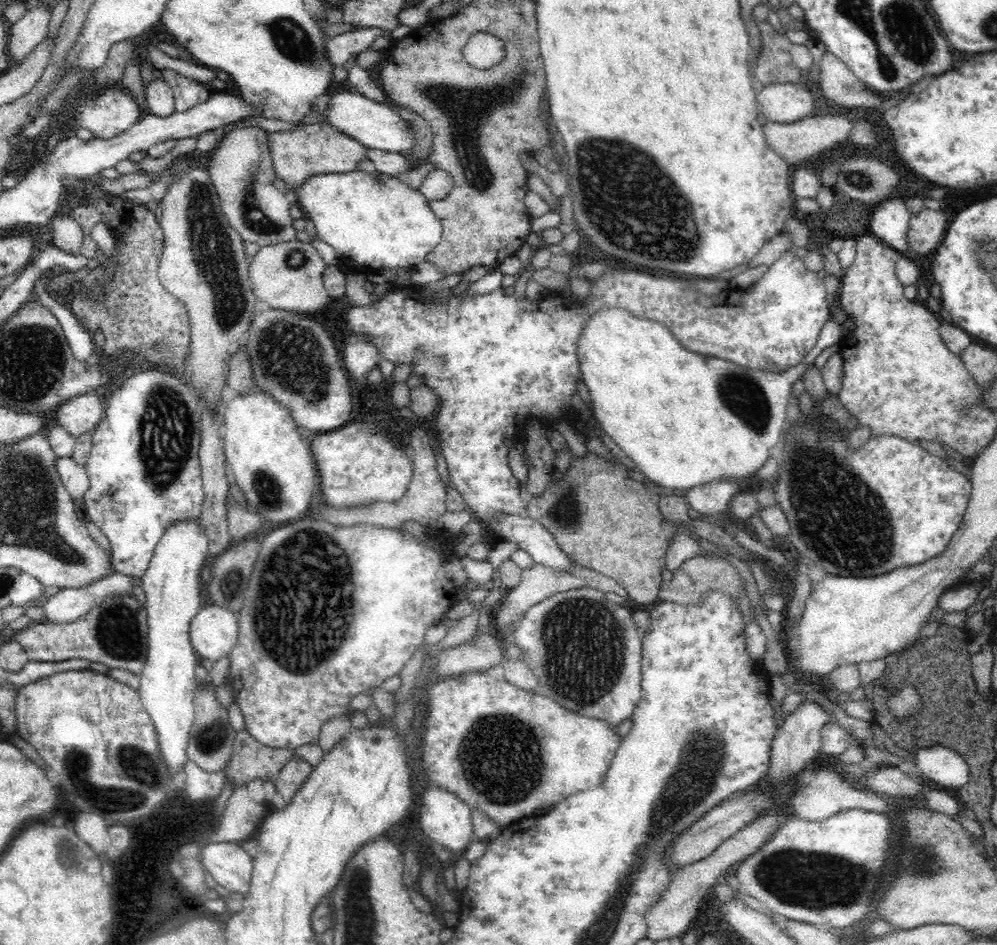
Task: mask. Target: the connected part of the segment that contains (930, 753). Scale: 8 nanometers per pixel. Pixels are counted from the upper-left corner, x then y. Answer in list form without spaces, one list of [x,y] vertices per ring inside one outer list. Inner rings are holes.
[[[942,745],[913,750],[914,764],[919,775],[948,788],[965,786],[970,779],[969,767],[958,753]]]

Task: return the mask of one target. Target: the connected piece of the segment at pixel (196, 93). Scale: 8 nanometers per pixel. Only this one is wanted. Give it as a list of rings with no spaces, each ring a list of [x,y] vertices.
[[[172,69],[160,70],[164,83],[168,84],[174,92],[175,112],[186,112],[190,108],[210,98],[210,90],[206,90],[202,83],[193,81],[184,75],[180,75]]]

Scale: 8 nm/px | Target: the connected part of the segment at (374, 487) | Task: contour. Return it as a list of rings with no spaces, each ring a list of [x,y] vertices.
[[[354,422],[340,430],[315,433],[310,450],[315,462],[319,489],[330,506],[352,508],[370,502],[396,502],[406,494],[412,478],[412,461],[400,452],[392,452],[392,444],[384,440],[382,422]]]

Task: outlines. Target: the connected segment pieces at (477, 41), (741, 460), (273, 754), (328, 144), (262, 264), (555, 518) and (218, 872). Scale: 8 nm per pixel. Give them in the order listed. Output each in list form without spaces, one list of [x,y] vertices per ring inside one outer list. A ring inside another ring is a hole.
[[[474,34],[464,46],[464,59],[477,68],[493,67],[503,59],[504,45],[491,34]]]
[[[601,308],[597,311],[585,325],[583,332],[580,333],[577,344],[577,356],[580,362],[580,374],[584,374],[584,384],[590,390],[590,400],[592,400],[592,408],[594,417],[598,418],[600,427],[604,430],[618,446],[622,452],[636,464],[637,468],[642,472],[642,476],[657,485],[664,486],[668,490],[690,490],[692,486],[700,486],[700,484],[708,484],[714,480],[737,480],[739,484],[750,486],[754,474],[766,464],[768,456],[773,456],[772,450],[776,446],[776,442],[780,440],[781,430],[784,429],[784,420],[786,420],[786,406],[788,404],[788,396],[791,393],[791,387],[800,379],[800,374],[804,372],[804,365],[796,365],[794,368],[787,370],[785,373],[768,372],[761,368],[744,368],[740,365],[734,365],[724,361],[724,359],[716,359],[711,357],[704,359],[702,355],[696,355],[686,348],[682,347],[664,325],[656,321],[648,321],[648,319],[640,320],[632,313],[624,310],[624,308]]]
[[[248,730],[236,733],[233,755],[226,767],[226,779],[236,787],[255,779],[275,783],[275,779],[295,756],[291,748],[268,748],[250,736]]]
[[[329,124],[298,125],[294,130],[279,133],[265,132],[272,168],[276,176],[286,183],[290,193],[296,194],[308,179],[316,175],[348,174],[356,164],[366,158],[366,147],[351,136],[333,130]]]
[[[295,238],[285,243],[260,247],[255,257],[249,261],[252,293],[273,310],[314,314],[322,310],[330,300],[322,280],[326,265],[310,243]]]
[[[592,452],[582,460],[574,458],[559,483],[548,482],[546,490],[552,492],[528,500],[528,518],[546,526],[570,562],[608,576],[625,588],[631,600],[650,606],[658,600],[657,589],[675,529],[658,512],[658,498],[648,494],[642,482],[634,482],[622,464],[612,468],[600,457],[604,456]]]
[[[220,842],[202,848],[200,865],[228,892],[239,892],[245,896],[251,882],[252,860],[240,844]]]

